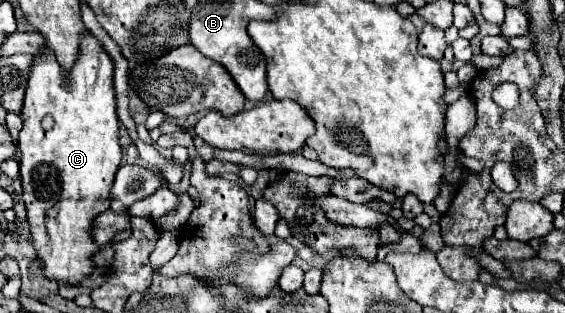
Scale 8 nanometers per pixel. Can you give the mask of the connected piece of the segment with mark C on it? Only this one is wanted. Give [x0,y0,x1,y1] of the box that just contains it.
[18,29,122,283]

